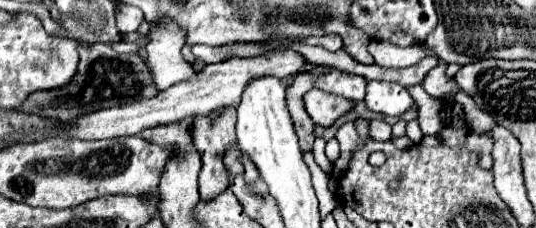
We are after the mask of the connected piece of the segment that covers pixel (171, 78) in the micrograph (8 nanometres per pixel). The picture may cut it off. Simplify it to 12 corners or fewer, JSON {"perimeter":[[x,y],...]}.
{"perimeter":[[162,21],[150,31],[146,61],[160,91],[188,79],[184,33]]}

